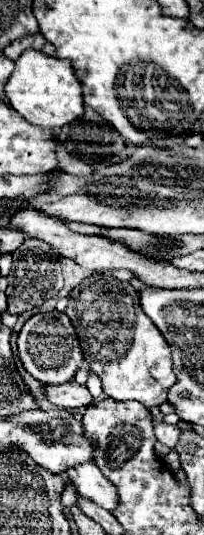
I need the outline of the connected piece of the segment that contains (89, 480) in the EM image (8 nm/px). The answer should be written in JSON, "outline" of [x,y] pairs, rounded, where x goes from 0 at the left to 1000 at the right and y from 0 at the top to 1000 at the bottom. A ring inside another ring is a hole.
{"outline":[[[392,865],[333,880],[333,892],[402,929],[480,940],[520,955],[578,948],[578,914],[480,880],[471,865]]]}

